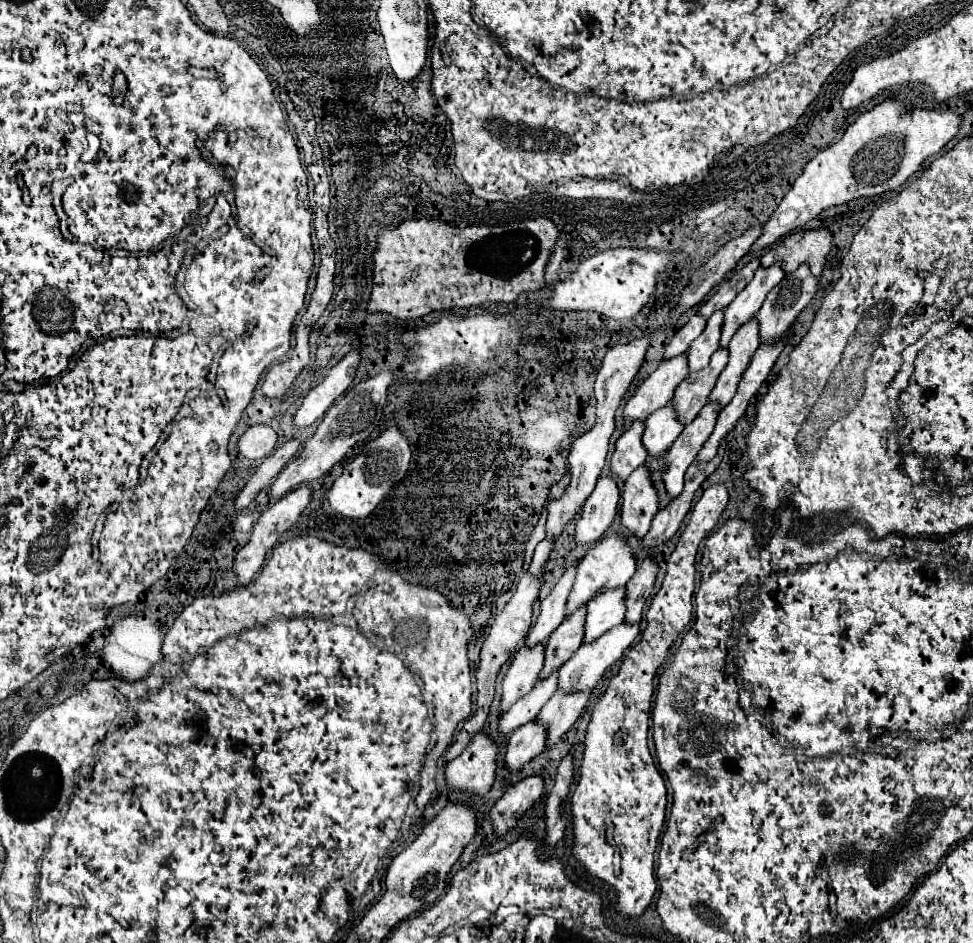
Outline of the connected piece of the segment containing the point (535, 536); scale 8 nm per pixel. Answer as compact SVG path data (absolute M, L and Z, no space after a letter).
M546 507L542 509L540 521L538 521L538 525L534 527L534 533L532 533L532 537L530 537L530 541L528 541L528 545L526 545L526 555L524 555L524 565L522 565L524 575L522 575L522 579L520 579L520 583L518 583L518 589L516 589L514 597L512 597L512 599L506 603L506 607L502 609L502 613L494 619L492 627L488 629L488 635L486 635L486 639L484 639L484 645L482 645L482 651L480 651L480 669L476 671L476 689L478 689L476 711L464 721L460 733L456 735L454 743L452 743L450 749L446 751L446 761L452 761L454 757L458 757L458 753L462 753L462 749L468 745L468 741L472 739L472 735L484 727L486 717L488 717L488 709L490 709L490 703L492 703L492 697L494 697L496 675L498 675L500 667L502 667L502 665L512 657L512 653L518 649L520 641L526 639L526 633L528 633L530 623L532 623L532 605L534 605L534 601L538 599L540 587L542 587L542 583L544 583L544 577L542 577L542 575L532 575L532 573L528 571L528 567L530 567L530 555L534 553L534 547L536 547L536 545L540 543L540 539L546 535L546 531L544 531L546 527L544 527L544 525L546 525Z

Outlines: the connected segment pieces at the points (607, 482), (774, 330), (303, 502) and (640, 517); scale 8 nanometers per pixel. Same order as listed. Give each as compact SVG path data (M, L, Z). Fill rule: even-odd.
M602 475L596 489L586 499L582 515L576 521L576 541L582 545L594 545L604 531L612 525L618 511L620 491L610 475Z
M800 265L794 273L786 275L766 297L758 311L760 339L774 343L794 323L798 313L814 299L818 291L818 277L810 273L806 265Z
M300 485L300 487L296 487L294 491L282 495L282 499L280 499L276 505L272 505L268 511L264 511L264 513L260 515L258 523L254 525L254 531L252 531L252 537L250 537L248 545L242 547L242 549L238 551L238 557L234 559L234 573L238 575L240 585L246 585L246 583L260 571L260 567L262 567L262 563L264 563L268 551L272 551L274 545L278 543L280 535L282 535L284 531L288 531L288 529L298 521L298 517L302 515L302 511L304 511L304 509L308 507L308 503L312 501L312 495L314 495L314 491L312 491L308 485Z
M644 463L624 483L622 491L622 523L632 535L644 537L652 517L658 513L658 493L650 479L650 467Z

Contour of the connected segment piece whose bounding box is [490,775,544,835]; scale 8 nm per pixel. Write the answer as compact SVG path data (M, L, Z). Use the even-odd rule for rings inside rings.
M540 775L526 777L512 785L492 807L490 819L496 835L504 835L516 825L516 821L542 797L544 779Z

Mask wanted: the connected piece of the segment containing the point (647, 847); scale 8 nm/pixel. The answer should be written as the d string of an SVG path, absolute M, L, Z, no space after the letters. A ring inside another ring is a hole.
M714 485L704 491L692 507L676 549L668 559L662 589L652 597L646 613L646 629L640 641L626 653L620 671L612 677L604 697L594 705L586 733L586 749L580 767L580 781L572 793L574 855L594 877L612 883L618 891L616 911L624 917L640 917L654 897L654 851L666 817L666 787L648 749L648 719L654 693L654 677L670 659L672 645L692 621L692 593L696 577L696 555L702 539L712 533L724 507L728 491ZM620 851L620 875L614 875L612 857Z

